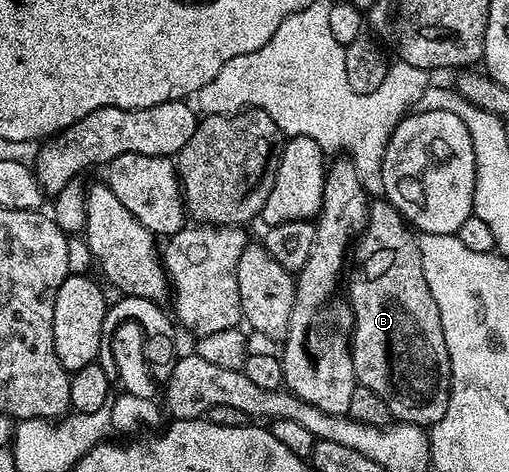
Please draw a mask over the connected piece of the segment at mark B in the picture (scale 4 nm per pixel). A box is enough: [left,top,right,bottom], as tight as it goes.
[345,199,451,426]

